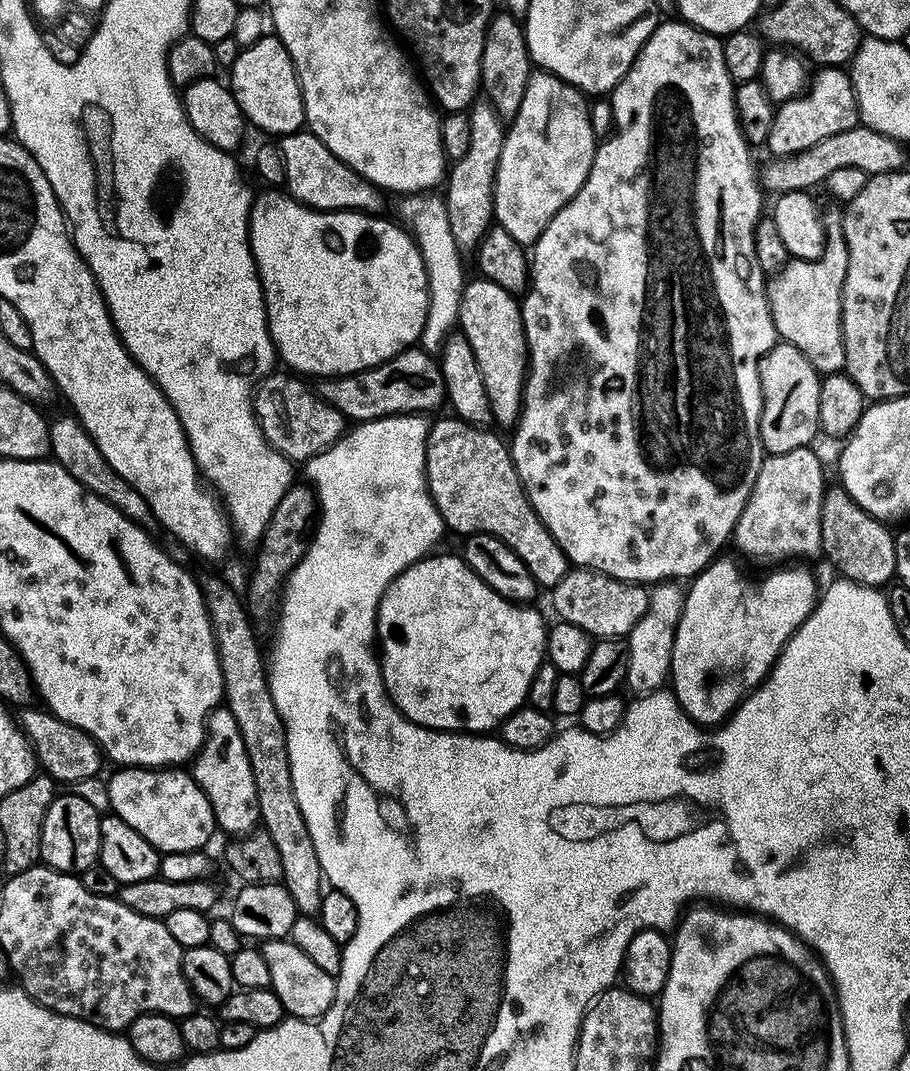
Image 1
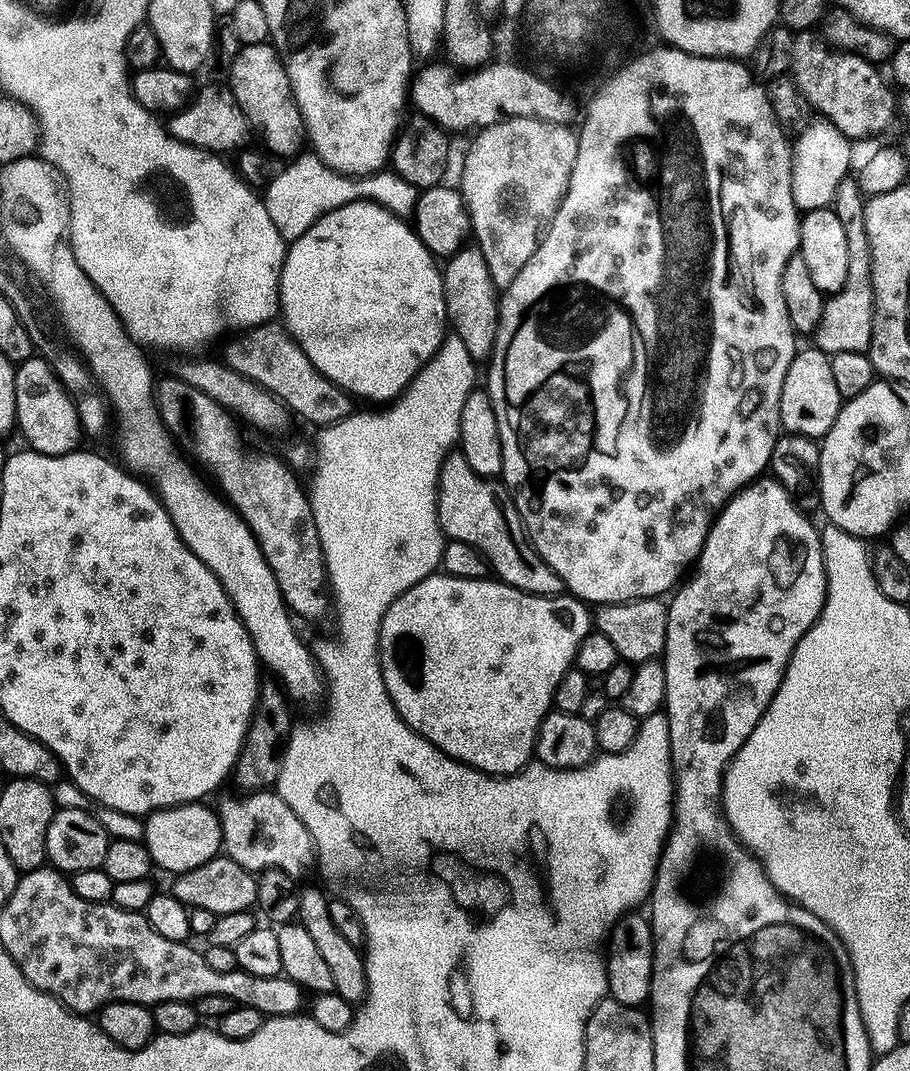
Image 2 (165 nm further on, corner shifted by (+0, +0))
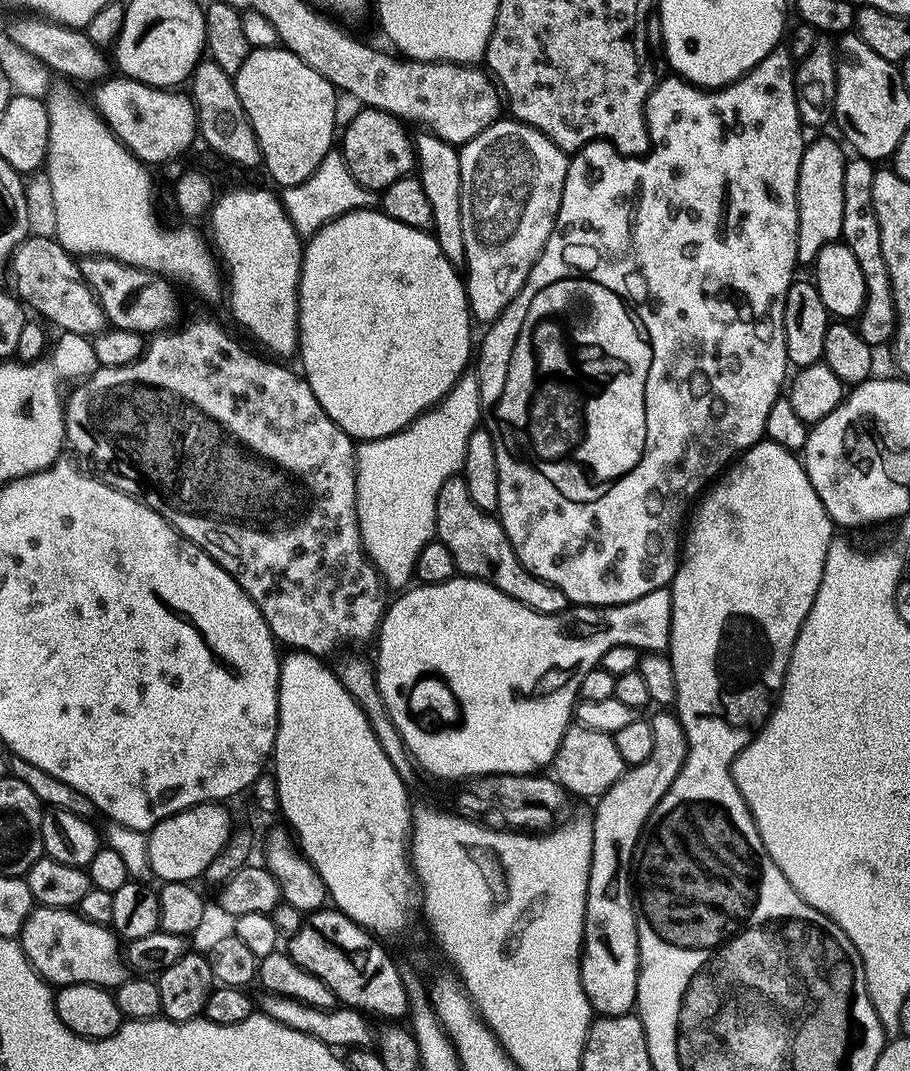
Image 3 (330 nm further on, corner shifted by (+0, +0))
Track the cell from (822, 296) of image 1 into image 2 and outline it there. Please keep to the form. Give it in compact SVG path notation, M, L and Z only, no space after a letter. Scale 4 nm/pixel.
M846 179L842 182L842 186L838 186L834 211L838 214L842 226L846 226L846 242L850 246L850 274L846 278L843 292L836 293L825 303L821 322L814 333L815 347L830 358L843 352L868 354L872 351L874 294L872 293L872 259L864 222L865 203L860 185L855 179Z

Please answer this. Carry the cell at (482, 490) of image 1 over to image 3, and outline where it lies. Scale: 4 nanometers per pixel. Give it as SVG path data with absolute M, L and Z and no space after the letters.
M453 478L442 486L438 494L436 507L436 535L439 543L454 554L457 573L469 580L480 580L483 584L502 590L510 598L522 602L530 610L547 616L560 616L569 611L570 605L566 594L554 586L539 580L518 558L510 538L499 519L491 512L478 510L470 490L462 478Z

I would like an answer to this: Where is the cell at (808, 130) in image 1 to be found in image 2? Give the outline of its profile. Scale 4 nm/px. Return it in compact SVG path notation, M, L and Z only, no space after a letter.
M820 118L817 121L817 124L809 123L792 144L792 193L801 213L832 208L836 202L838 186L849 179L851 172L848 171L852 168L853 141L847 140L842 130L827 120Z

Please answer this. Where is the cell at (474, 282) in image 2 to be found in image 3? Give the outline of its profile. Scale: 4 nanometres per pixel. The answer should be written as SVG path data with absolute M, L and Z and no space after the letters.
M431 134L415 137L418 157L418 177L430 200L435 222L434 235L442 246L442 254L451 264L460 266L466 261L466 234L462 230L462 162L460 153L453 145Z

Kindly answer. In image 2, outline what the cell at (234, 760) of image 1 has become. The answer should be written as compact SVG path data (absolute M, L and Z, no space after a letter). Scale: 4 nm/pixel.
M272 790L254 792L240 799L244 800L228 800L218 808L224 831L223 851L228 859L253 874L280 869L293 878L306 875L308 867L314 864L314 849L302 818Z

